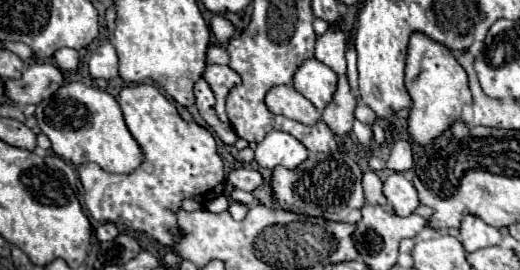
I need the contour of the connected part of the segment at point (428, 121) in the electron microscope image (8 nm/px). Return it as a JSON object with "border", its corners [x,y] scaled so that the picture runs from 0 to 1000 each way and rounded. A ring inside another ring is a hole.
{"border":[[[796,119],[788,133],[785,215],[781,215],[781,326],[792,356],[785,481],[796,526],[808,541],[831,526],[838,504],[862,481],[869,452],[885,437],[888,393],[908,385],[900,289],[888,244],[877,230],[877,215],[858,170],[850,170],[846,156],[835,156],[812,119]]]}

